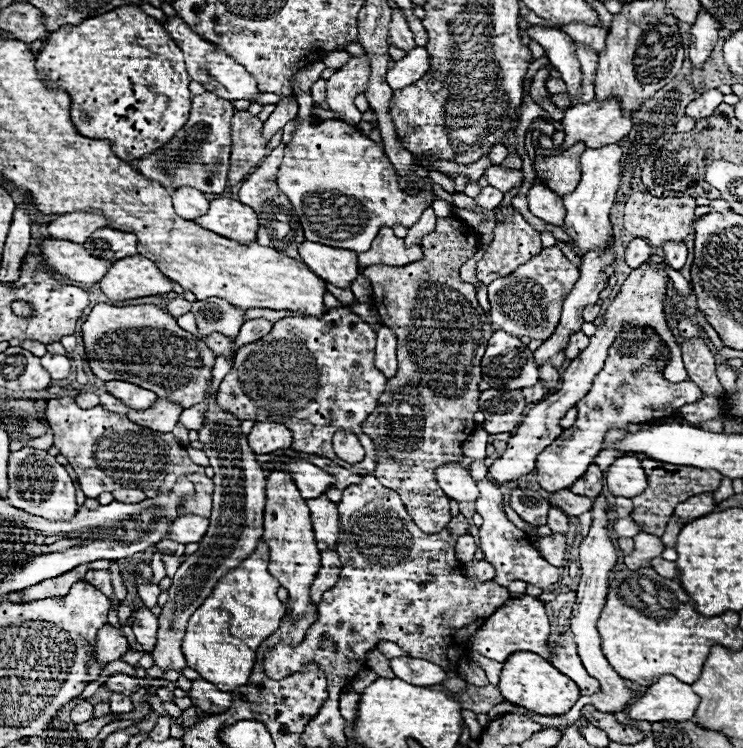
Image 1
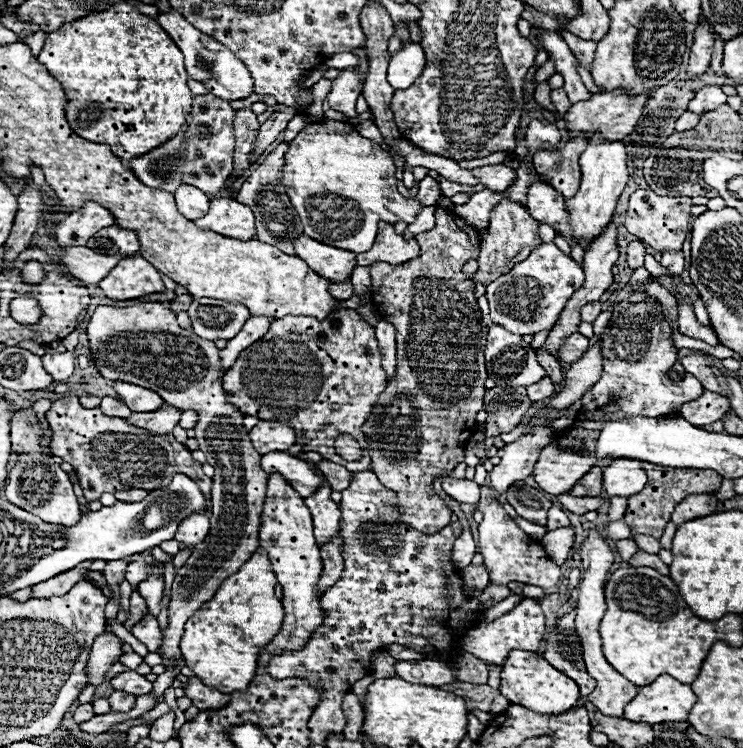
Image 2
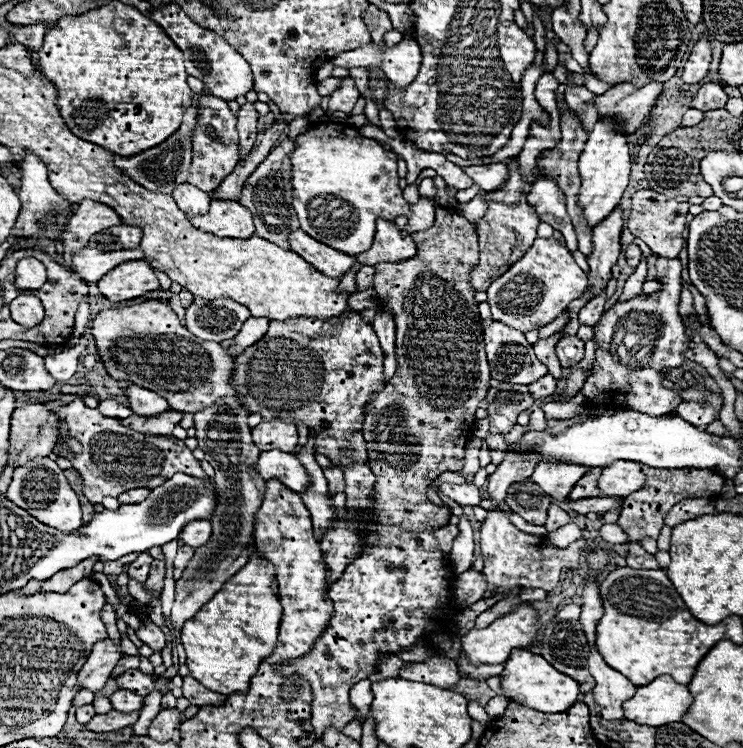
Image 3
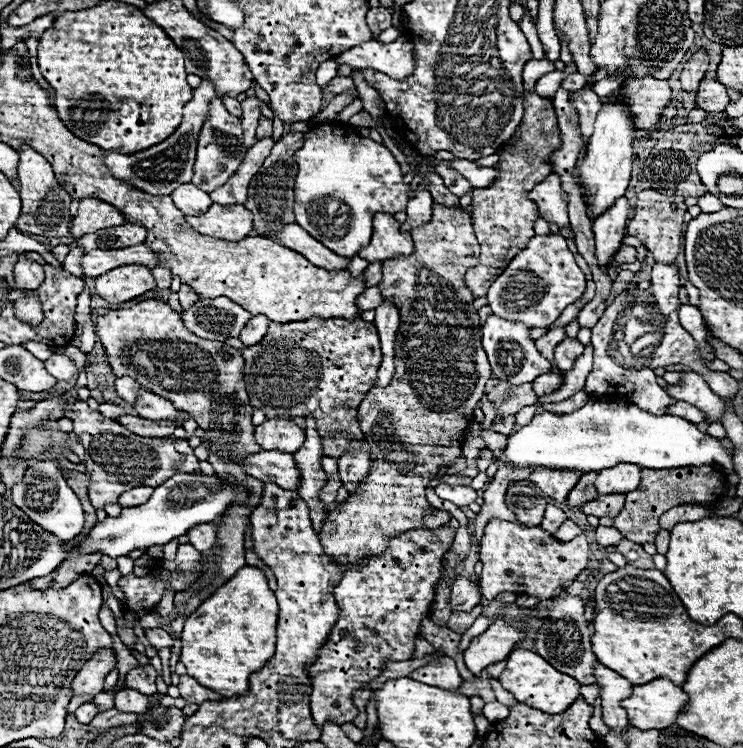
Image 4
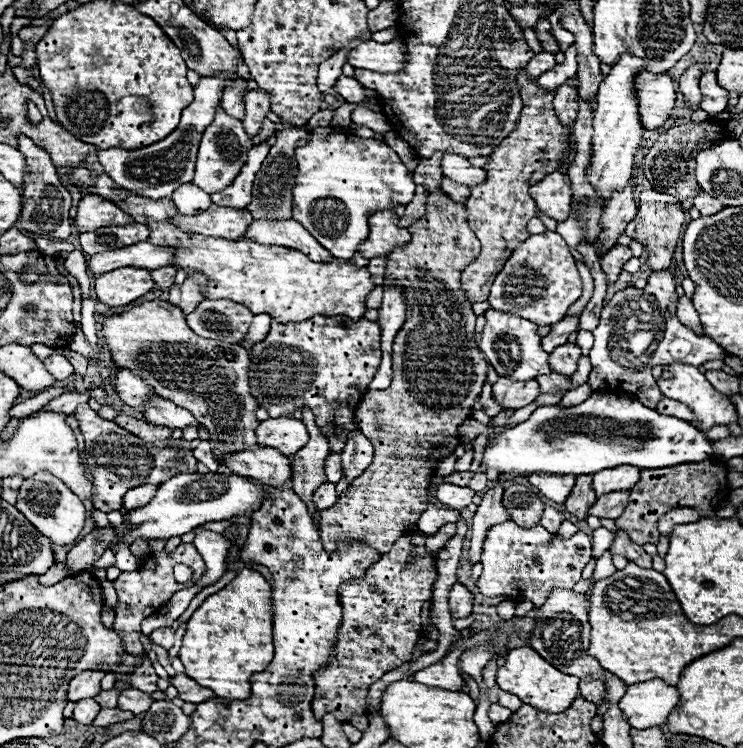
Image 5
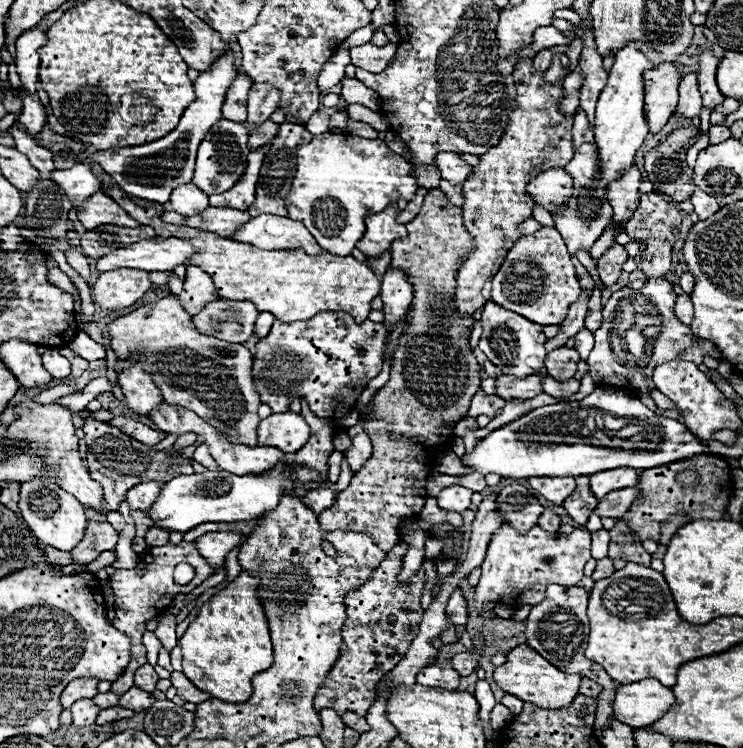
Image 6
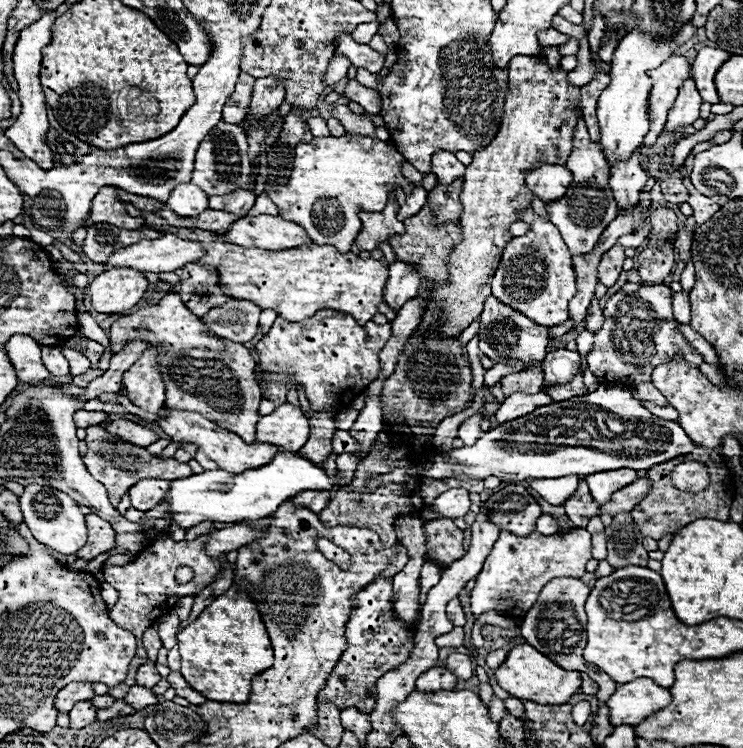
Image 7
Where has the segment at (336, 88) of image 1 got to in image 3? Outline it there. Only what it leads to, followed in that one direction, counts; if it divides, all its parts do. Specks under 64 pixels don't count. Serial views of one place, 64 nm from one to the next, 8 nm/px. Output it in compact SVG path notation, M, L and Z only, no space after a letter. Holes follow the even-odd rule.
M350 76L344 78L342 86L336 92L332 92L332 96L330 96L328 112L350 112L354 108L354 104L356 104L358 96L360 94L358 94L352 78Z

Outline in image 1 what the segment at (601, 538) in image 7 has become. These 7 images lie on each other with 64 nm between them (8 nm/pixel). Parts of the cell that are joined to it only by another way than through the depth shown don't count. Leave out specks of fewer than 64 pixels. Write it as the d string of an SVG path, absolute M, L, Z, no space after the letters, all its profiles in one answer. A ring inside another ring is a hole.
M622 518L612 524L612 530L618 538L634 538L640 532L640 526L632 522L632 518Z

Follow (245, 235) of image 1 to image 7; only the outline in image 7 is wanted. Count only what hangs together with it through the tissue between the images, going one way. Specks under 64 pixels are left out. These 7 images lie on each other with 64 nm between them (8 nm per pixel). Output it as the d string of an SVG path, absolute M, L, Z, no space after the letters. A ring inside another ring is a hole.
M158 210L158 214L162 218L168 220L170 226L174 228L198 228L198 230L210 230L210 232L216 232L216 234L224 234L224 230L228 230L228 226L232 226L232 222L238 218L234 214L228 214L228 212L222 212L222 210L204 210L200 216L196 218L184 218L184 216L178 216L174 214L172 210Z

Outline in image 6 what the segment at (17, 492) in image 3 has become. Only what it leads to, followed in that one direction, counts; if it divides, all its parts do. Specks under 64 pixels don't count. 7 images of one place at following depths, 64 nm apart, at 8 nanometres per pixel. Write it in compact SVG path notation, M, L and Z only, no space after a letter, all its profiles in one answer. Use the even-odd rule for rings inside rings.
M34 478L32 482L24 482L20 488L20 512L32 534L46 546L54 546L62 552L70 552L82 538L86 530L84 506L72 498L72 494L52 486L52 482L44 482L44 478Z

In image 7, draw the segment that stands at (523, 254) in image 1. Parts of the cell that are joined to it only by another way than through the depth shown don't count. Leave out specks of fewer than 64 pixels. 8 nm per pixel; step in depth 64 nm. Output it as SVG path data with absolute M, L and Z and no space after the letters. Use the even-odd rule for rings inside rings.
M518 56L512 58L508 66L508 96L504 102L504 118L502 124L494 136L494 140L484 146L484 150L476 150L472 154L472 164L466 168L464 174L464 188L460 192L460 202L464 206L464 212L460 216L462 226L462 242L452 248L450 260L446 264L448 268L448 284L438 286L432 304L428 306L424 314L424 322L420 322L420 334L424 330L436 330L442 338L456 338L462 334L480 314L484 306L484 298L488 298L490 288L484 288L492 282L492 274L496 272L496 266L502 258L502 250L508 240L512 240L512 234L508 232L508 226L516 220L520 220L520 210L524 206L530 206L534 194L524 184L524 178L530 170L534 170L540 164L566 164L568 154L572 152L572 140L576 124L582 118L580 110L580 88L572 86L568 82L568 72L558 68L550 70L546 62L542 62L538 56Z

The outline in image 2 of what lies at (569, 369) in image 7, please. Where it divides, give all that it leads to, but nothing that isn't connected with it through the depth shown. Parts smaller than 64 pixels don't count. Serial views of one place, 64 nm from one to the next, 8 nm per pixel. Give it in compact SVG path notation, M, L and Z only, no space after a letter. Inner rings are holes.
M578 332L570 334L570 336L562 342L562 346L560 346L560 350L558 350L560 362L572 364L572 362L580 360L582 354L586 352L586 348L588 348L588 338L584 338L584 336L578 334Z

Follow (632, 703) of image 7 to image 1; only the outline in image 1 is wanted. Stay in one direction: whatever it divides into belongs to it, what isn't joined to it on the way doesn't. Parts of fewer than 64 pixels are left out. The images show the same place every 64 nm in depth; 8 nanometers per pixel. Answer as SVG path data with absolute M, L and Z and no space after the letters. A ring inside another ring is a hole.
M662 676L656 684L646 688L646 694L638 698L630 708L628 716L632 720L662 722L662 720L692 720L700 696L692 688L674 676Z

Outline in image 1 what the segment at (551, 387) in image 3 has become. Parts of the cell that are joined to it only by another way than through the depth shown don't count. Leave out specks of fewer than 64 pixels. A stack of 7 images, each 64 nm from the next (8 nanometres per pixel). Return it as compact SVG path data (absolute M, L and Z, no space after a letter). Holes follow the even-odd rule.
M538 382L536 386L524 390L524 396L526 396L526 402L528 402L528 404L540 402L540 400L544 400L548 394L550 394L550 390L544 386L544 382Z

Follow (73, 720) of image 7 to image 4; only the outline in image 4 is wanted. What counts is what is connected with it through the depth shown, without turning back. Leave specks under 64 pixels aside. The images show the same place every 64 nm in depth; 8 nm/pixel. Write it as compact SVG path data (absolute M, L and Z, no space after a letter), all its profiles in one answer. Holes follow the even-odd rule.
M86 702L86 704L82 704L76 712L74 712L74 716L78 718L78 722L82 722L82 724L90 724L92 722L92 718L98 714L98 706L96 704L92 704L92 702Z

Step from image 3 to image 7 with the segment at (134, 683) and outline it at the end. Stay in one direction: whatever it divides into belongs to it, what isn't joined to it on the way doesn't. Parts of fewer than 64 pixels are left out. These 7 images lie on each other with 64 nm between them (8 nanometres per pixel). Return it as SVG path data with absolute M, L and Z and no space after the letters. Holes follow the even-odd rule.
M148 660L146 664L142 664L142 666L138 668L136 684L140 684L140 686L148 686L148 688L154 688L160 680L162 680L162 676L156 672L154 662L150 662L150 660Z

